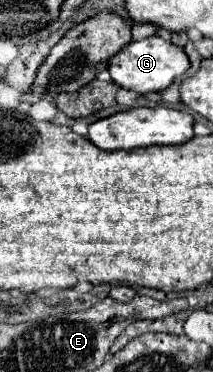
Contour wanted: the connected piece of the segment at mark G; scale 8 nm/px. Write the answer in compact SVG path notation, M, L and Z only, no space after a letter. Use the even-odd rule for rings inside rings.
M156 35L142 39L142 41L128 43L108 63L108 71L112 75L112 81L118 87L130 89L130 91L136 91L142 95L154 93L154 91L164 91L166 87L170 87L174 83L174 79L184 75L188 69L190 69L190 61L188 61L188 55L184 53L184 49L174 45L172 41L166 41L166 39L156 37Z

